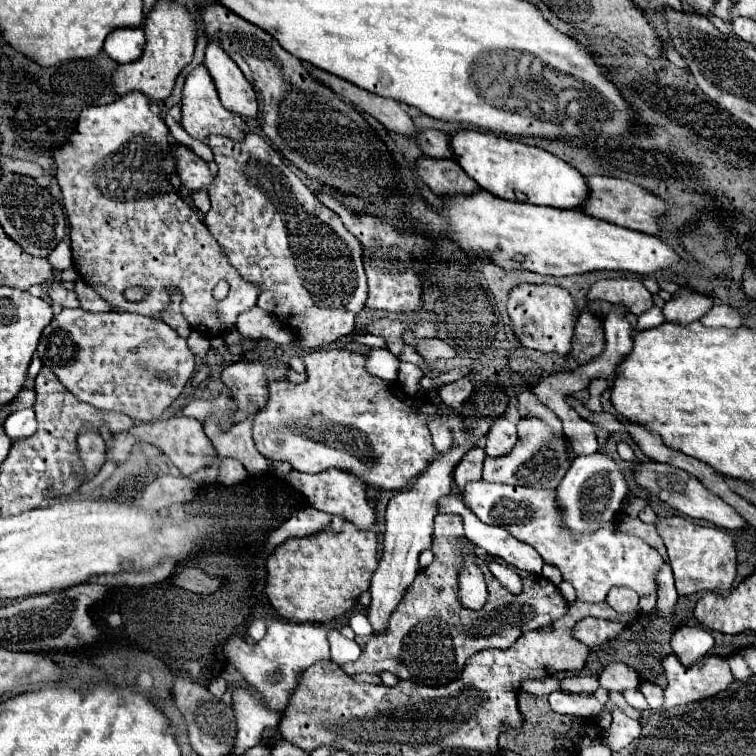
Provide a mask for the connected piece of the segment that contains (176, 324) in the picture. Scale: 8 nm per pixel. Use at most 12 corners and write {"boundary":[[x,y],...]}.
{"boundary":[[179,303],[165,307],[161,319],[181,337],[189,337],[191,325],[179,311]]}

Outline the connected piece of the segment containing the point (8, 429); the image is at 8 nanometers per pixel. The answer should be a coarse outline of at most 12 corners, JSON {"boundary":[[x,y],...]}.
{"boundary":[[21,409],[5,419],[11,441],[37,431],[33,409]]}

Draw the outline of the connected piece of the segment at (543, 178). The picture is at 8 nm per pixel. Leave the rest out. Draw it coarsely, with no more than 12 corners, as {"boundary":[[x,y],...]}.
{"boundary":[[461,129],[455,161],[507,201],[581,207],[587,183],[549,151]]}

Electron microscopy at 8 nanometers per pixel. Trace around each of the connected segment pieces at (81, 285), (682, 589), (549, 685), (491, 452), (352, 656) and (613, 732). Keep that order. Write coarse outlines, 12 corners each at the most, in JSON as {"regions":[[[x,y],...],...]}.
{"regions":[[[83,279],[75,283],[83,309],[111,311]],[[661,517],[679,595],[731,591],[733,537]],[[557,677],[525,679],[521,691],[549,695],[559,689]],[[497,417],[485,453],[501,457],[517,443],[517,421]],[[329,633],[331,659],[337,665],[361,655],[357,641]],[[613,711],[605,745],[619,751],[641,735],[639,721]]]}

